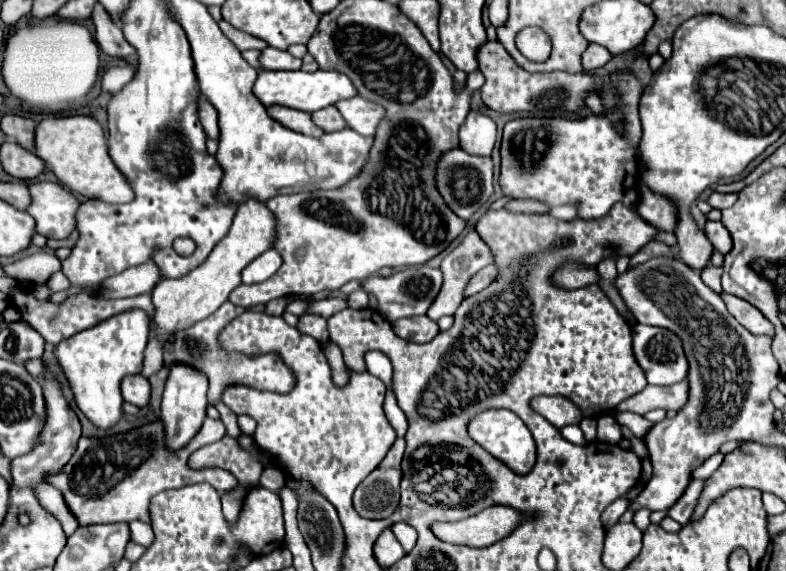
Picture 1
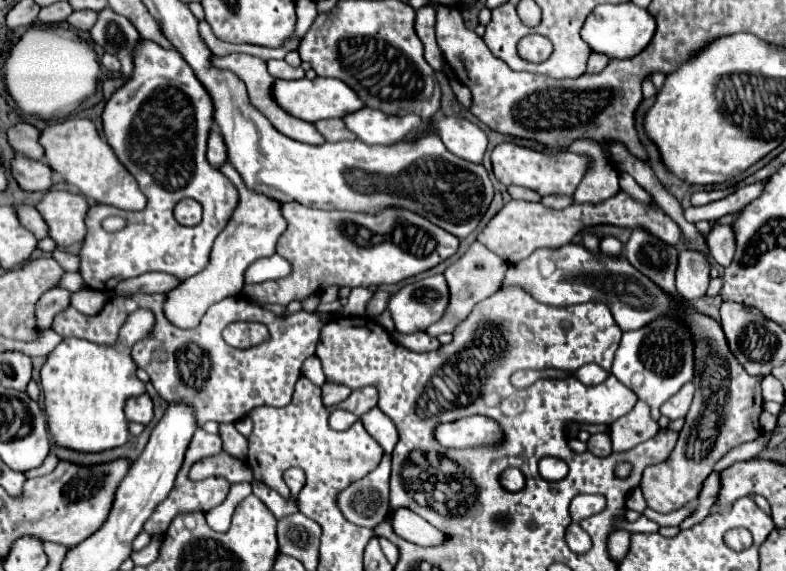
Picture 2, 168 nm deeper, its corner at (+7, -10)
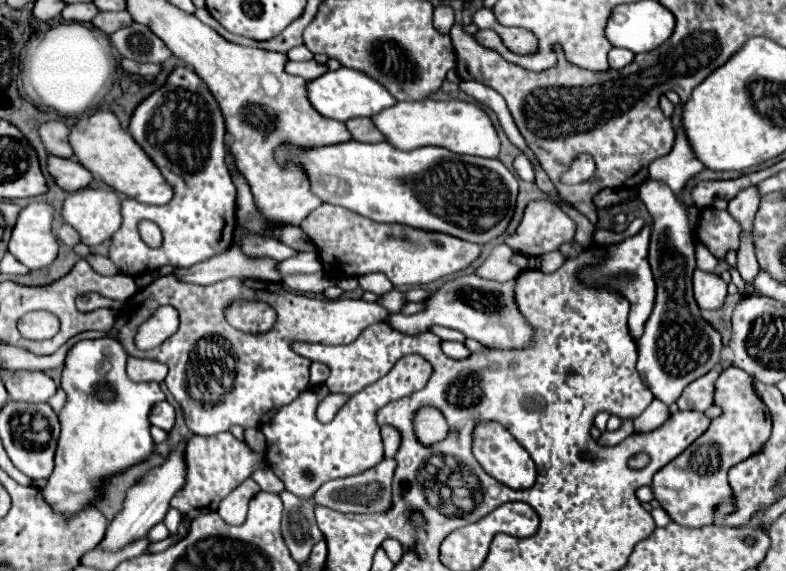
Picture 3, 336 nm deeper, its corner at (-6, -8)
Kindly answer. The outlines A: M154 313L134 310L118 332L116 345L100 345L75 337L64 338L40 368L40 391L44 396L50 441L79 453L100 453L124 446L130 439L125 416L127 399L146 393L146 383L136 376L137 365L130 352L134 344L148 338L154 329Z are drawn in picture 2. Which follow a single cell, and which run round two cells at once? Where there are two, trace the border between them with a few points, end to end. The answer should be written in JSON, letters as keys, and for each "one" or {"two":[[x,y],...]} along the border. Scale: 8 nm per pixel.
{"A":"one"}

